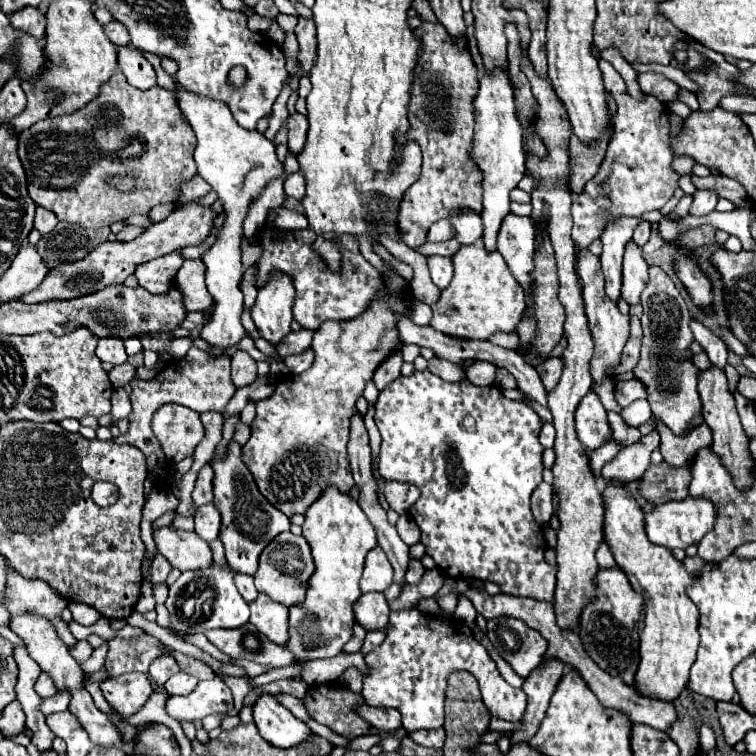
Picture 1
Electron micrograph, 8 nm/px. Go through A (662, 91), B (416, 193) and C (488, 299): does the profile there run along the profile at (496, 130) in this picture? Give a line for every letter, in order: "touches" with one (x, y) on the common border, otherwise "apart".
A: apart
B: touches (472, 147)
C: touches (485, 247)

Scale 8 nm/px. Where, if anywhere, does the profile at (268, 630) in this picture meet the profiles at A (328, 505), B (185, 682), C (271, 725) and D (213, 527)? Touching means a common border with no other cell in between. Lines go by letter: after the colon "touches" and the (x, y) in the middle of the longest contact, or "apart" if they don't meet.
A: touches (288, 627)
B: apart
C: apart
D: apart

